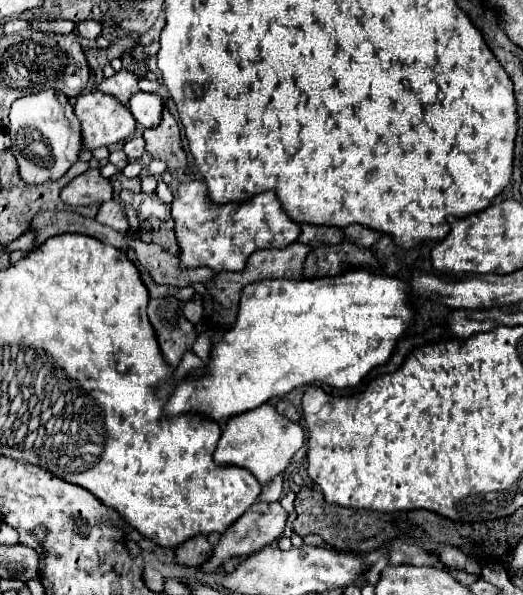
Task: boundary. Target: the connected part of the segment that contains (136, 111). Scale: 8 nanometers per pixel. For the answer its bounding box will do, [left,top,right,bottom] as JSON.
[129,91,163,129]

